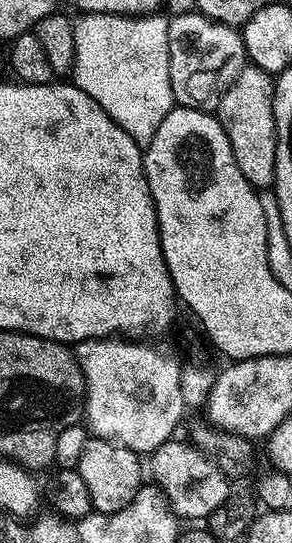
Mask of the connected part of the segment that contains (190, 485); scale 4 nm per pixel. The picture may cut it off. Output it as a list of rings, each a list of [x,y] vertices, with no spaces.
[[[172,437],[150,452],[150,474],[151,471],[155,474],[154,482],[167,494],[176,515],[184,520],[214,516],[215,510],[232,498],[233,492],[227,484],[230,483],[229,476],[212,461],[210,455],[204,455],[198,446],[190,447],[189,444],[178,443],[177,440],[178,438]]]

